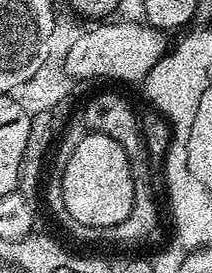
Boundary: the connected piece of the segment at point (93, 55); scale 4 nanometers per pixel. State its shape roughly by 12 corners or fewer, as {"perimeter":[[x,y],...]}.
{"perimeter":[[135,21],[99,23],[62,54],[67,76],[142,82],[169,48]]}

